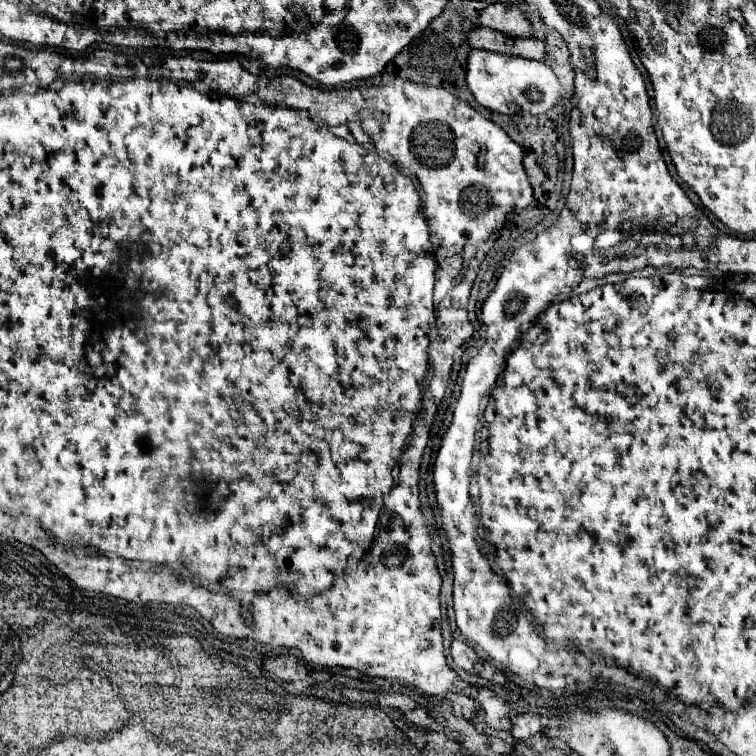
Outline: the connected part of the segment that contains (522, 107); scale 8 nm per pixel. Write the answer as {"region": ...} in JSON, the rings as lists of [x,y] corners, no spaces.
{"region":[[[473,49],[467,59],[467,85],[477,103],[505,115],[543,115],[561,101],[561,85],[547,63]]]}

